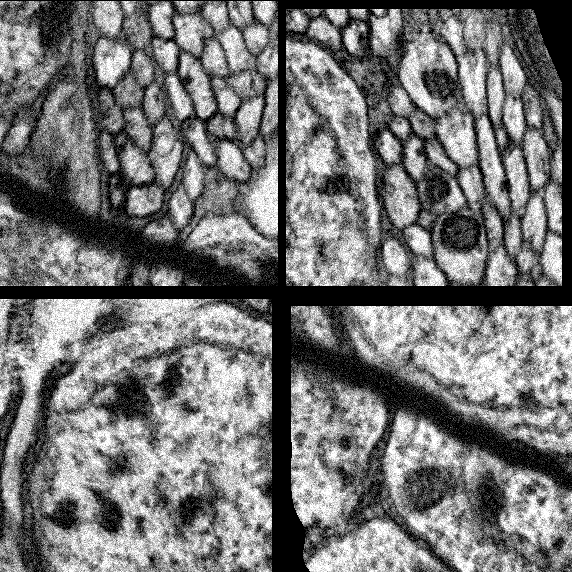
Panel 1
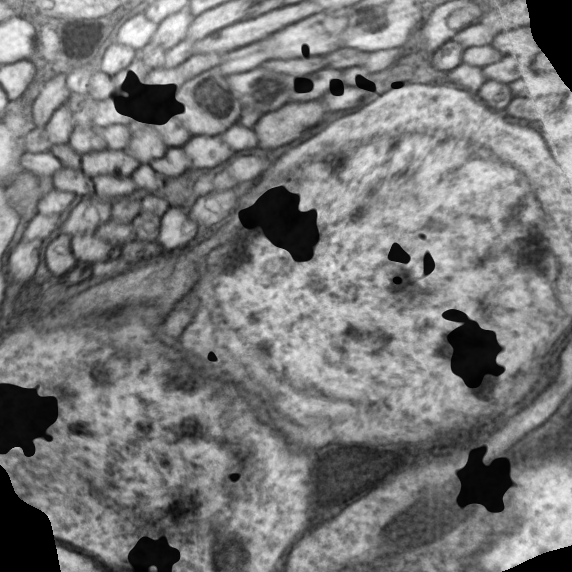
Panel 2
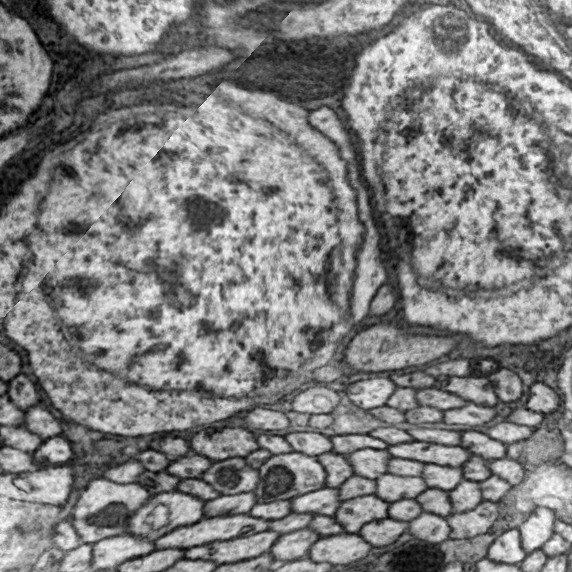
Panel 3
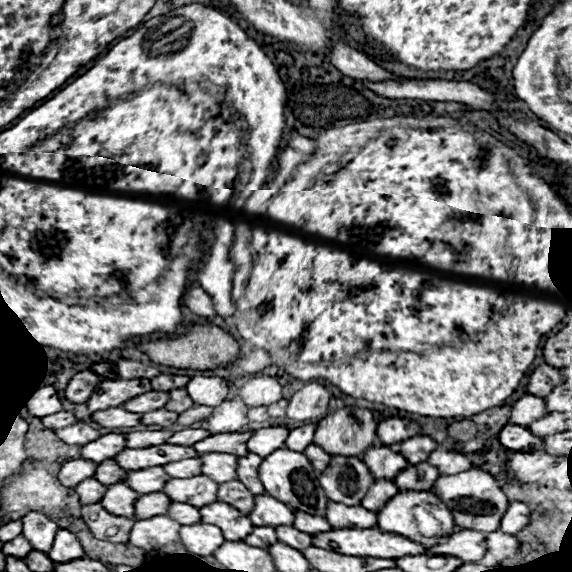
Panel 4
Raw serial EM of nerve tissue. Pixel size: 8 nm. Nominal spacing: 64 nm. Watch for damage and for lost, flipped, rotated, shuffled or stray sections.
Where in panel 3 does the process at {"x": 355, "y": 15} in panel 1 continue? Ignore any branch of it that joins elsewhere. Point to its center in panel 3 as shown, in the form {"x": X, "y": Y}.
{"x": 11, "y": 461}

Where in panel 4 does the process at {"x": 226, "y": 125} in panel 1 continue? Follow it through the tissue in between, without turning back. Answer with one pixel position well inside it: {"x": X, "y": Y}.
{"x": 108, "y": 473}

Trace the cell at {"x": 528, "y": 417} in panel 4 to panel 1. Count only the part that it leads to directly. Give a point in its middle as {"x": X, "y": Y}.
{"x": 330, "y": 37}

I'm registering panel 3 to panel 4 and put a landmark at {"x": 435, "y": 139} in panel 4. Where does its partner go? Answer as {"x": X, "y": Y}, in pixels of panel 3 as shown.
{"x": 137, "y": 136}

